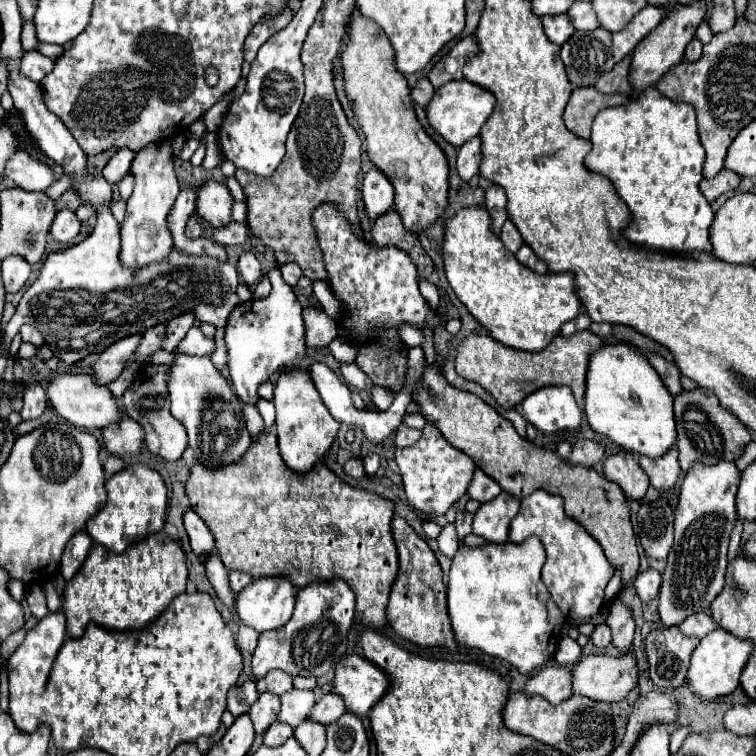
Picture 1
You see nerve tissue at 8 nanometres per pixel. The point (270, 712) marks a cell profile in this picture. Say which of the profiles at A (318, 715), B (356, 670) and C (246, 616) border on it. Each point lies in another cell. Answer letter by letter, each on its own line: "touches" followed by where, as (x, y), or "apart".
A: apart
B: apart
C: apart

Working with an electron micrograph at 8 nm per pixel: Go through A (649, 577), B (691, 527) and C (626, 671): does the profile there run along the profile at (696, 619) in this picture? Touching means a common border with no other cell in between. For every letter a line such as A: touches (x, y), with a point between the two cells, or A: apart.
A: apart
B: touches (691, 615)
C: apart

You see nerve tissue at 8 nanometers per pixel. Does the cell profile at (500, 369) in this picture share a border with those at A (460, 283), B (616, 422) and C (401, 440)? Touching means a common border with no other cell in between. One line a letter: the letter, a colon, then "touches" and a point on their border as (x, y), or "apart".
A: touches (514, 347)
B: touches (586, 371)
C: apart

